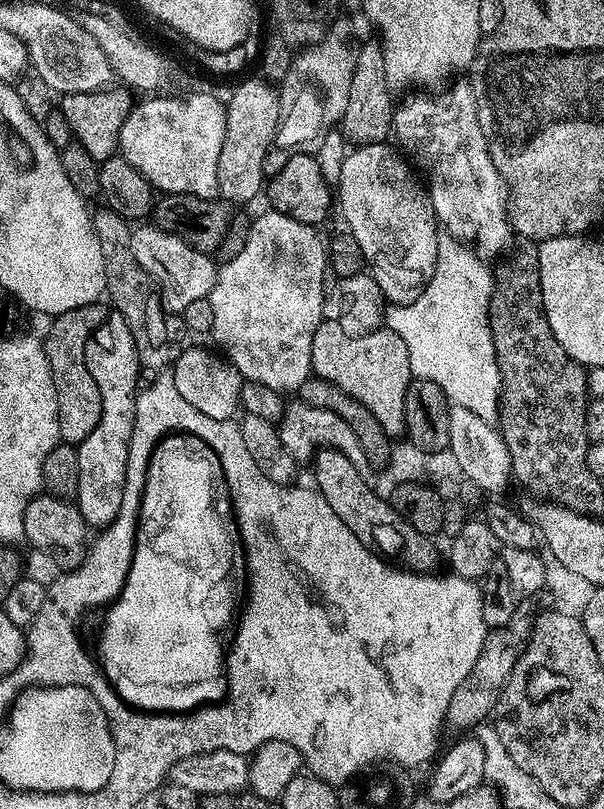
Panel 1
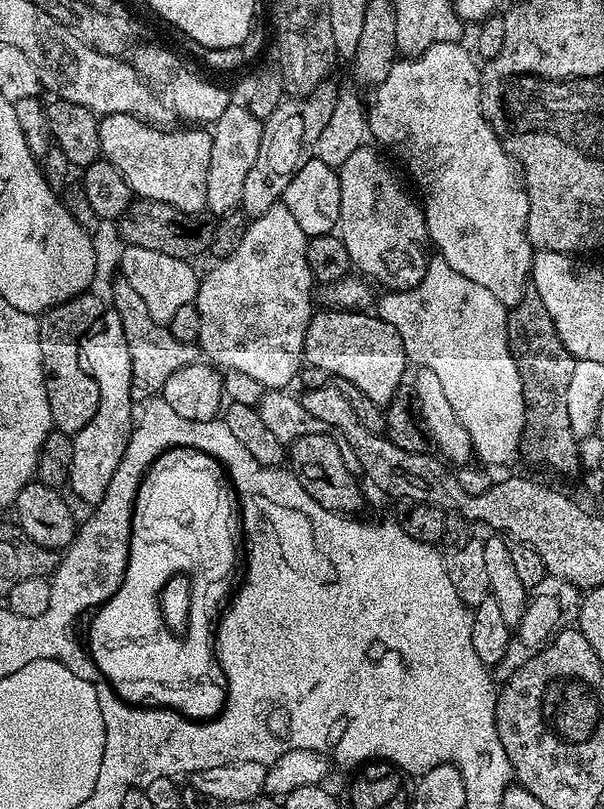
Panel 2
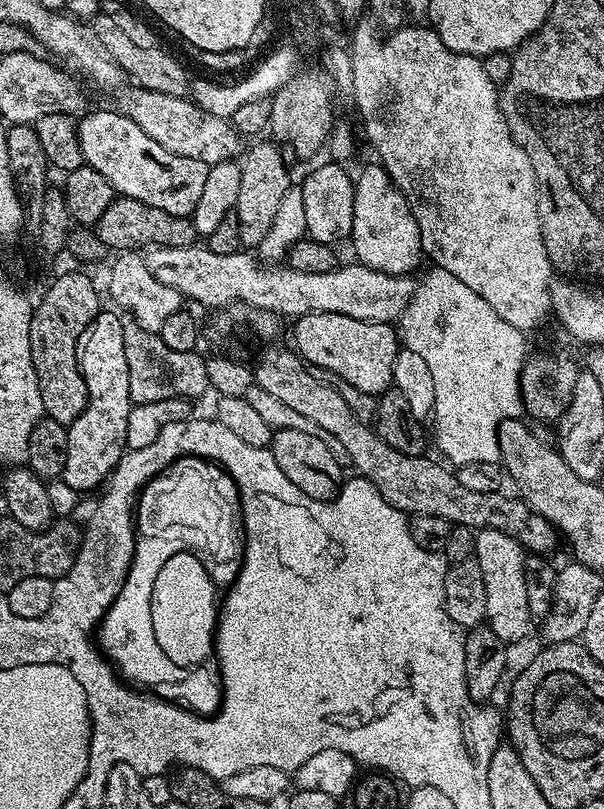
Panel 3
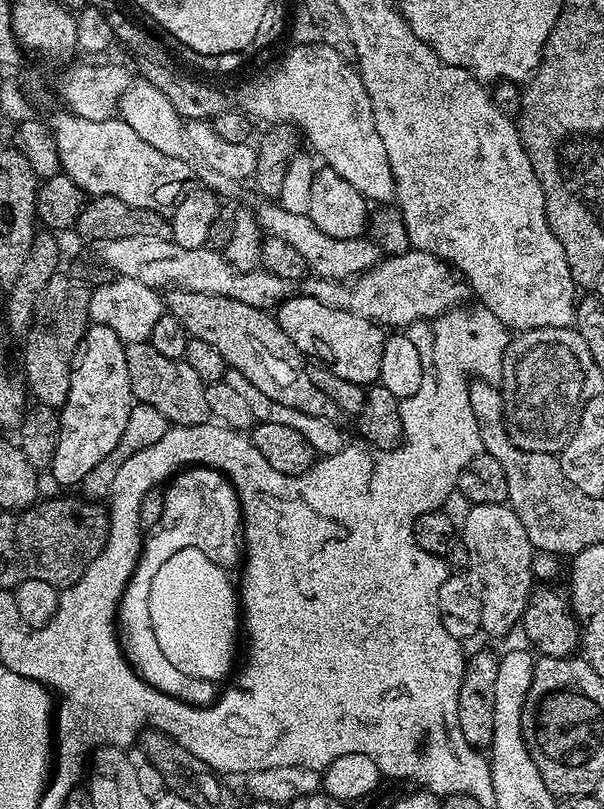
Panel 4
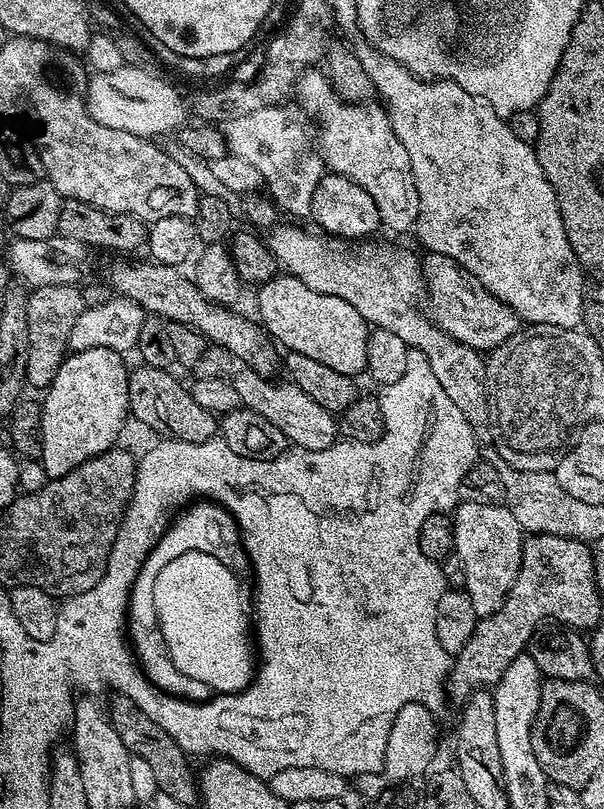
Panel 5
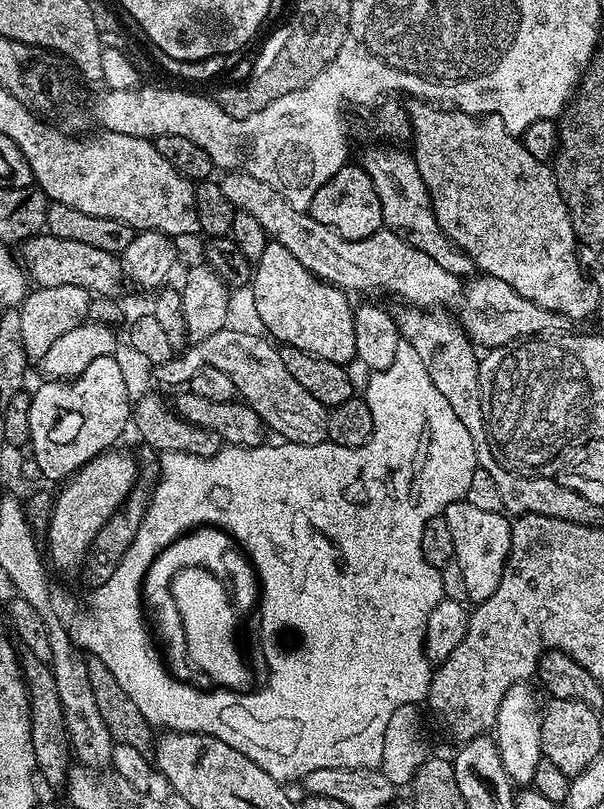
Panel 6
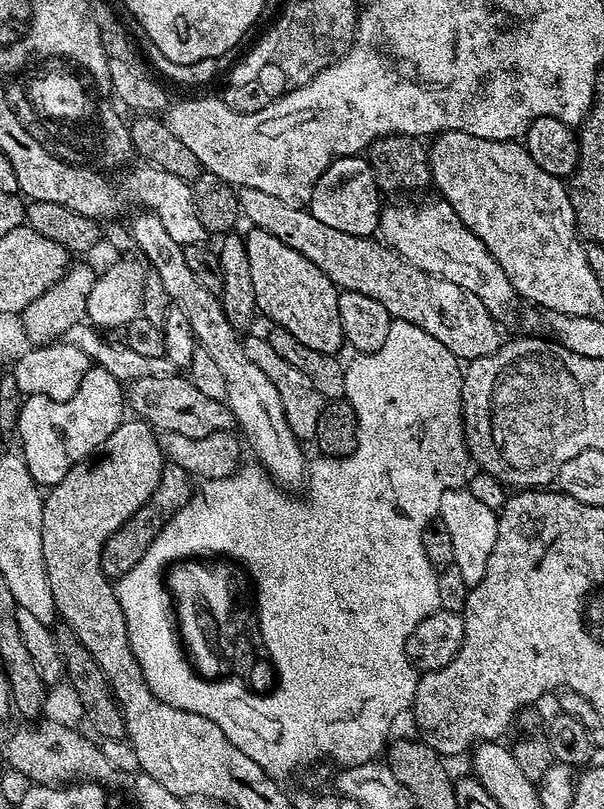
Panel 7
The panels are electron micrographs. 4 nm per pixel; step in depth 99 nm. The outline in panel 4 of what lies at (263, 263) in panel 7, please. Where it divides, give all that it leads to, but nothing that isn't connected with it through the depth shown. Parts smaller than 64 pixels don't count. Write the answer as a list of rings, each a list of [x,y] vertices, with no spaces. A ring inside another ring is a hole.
[[[293,294],[280,301],[274,315],[282,330],[286,330],[286,338],[290,338],[290,342],[294,342],[294,346],[298,346],[305,357],[316,355],[320,359],[317,361],[323,367],[334,370],[338,378],[346,378],[349,382],[365,386],[379,381],[386,339],[385,329],[381,325],[358,314],[331,308],[313,296],[303,294]]]

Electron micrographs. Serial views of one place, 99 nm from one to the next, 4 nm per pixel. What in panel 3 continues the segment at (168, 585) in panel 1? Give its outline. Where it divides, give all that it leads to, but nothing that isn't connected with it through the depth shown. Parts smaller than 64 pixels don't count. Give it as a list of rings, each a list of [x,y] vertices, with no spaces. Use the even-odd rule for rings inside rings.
[[[201,456],[178,458],[140,491],[134,509],[134,527],[140,548],[152,544],[152,560],[140,560],[140,552],[134,550],[128,577],[120,591],[126,592],[126,646],[138,666],[130,678],[140,678],[140,686],[148,690],[160,686],[162,698],[169,702],[183,701],[197,713],[211,713],[222,700],[217,685],[215,688],[208,684],[207,678],[200,673],[202,671],[185,671],[160,656],[160,648],[156,648],[156,640],[152,640],[152,628],[148,628],[148,592],[152,592],[152,576],[156,576],[160,560],[164,560],[168,552],[176,554],[176,548],[188,548],[188,544],[212,564],[208,577],[216,586],[228,586],[235,581],[244,562],[244,516],[240,513],[236,484],[213,461],[203,460]]]

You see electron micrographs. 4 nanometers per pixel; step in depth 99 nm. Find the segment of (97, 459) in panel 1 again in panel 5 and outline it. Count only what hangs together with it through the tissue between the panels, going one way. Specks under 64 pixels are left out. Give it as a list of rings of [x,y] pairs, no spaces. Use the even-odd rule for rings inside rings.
[[[91,348],[81,352],[72,352],[64,357],[54,382],[43,393],[40,404],[40,441],[42,450],[38,460],[45,468],[48,478],[70,474],[82,462],[107,452],[117,443],[120,431],[124,428],[124,419],[129,419],[128,410],[128,373],[129,365],[124,365],[125,357],[109,348]]]

